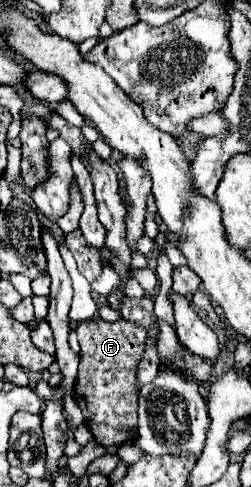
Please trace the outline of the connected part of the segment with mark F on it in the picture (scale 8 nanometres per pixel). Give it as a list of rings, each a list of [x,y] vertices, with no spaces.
[[[90,318],[80,322],[78,328],[80,342],[80,370],[74,388],[74,400],[80,406],[86,426],[94,434],[94,440],[102,446],[120,446],[124,442],[132,442],[136,438],[136,410],[138,410],[138,394],[136,394],[136,366],[146,348],[146,330],[134,322],[120,319],[115,322]]]

